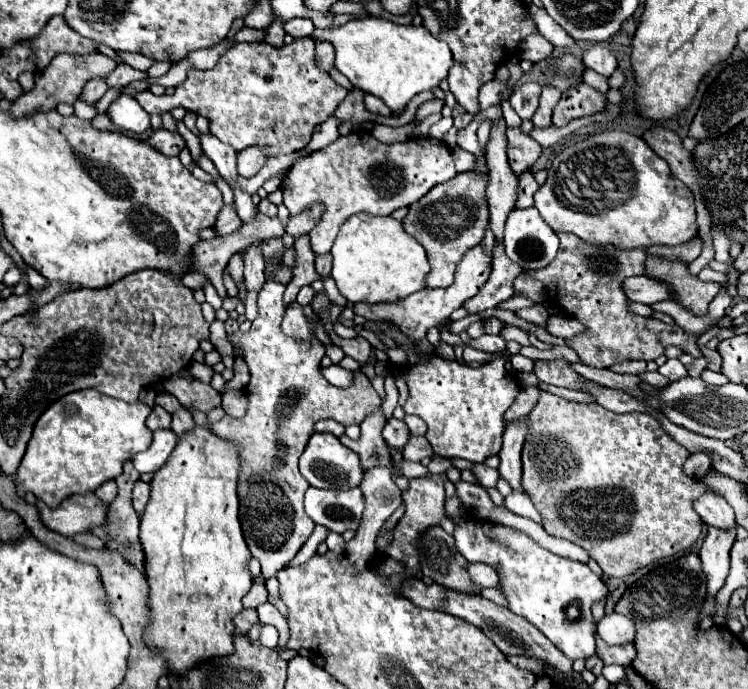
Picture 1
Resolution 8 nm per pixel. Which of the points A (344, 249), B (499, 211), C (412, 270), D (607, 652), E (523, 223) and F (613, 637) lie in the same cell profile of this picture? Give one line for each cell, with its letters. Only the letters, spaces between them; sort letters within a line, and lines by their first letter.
A C
B
D
E
F

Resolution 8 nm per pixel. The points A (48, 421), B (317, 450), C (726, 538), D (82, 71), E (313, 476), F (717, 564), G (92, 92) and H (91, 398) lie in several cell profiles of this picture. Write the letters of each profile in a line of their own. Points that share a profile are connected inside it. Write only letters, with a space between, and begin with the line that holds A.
A H
B E
C F
D
G

